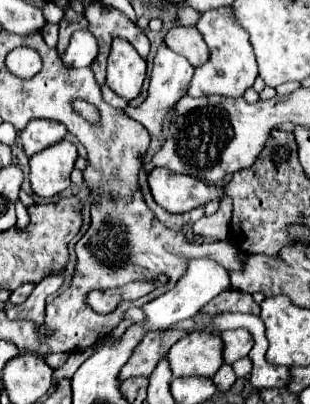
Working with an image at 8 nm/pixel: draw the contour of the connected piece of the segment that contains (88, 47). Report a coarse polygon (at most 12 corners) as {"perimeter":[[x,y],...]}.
{"perimeter":[[90,31],[72,35],[62,61],[90,67],[98,55]]}

